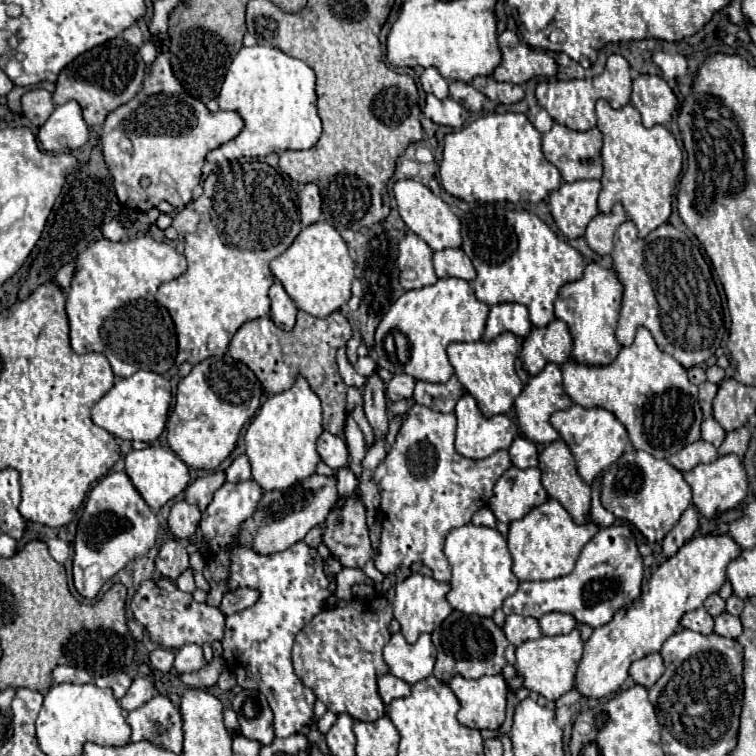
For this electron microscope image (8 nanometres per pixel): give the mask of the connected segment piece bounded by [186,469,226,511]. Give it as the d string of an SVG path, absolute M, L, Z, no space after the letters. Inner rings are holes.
M220 469L214 471L214 473L208 473L208 475L204 475L204 477L198 477L198 479L186 489L186 501L188 501L190 505L196 505L200 511L204 511L204 509L210 505L214 493L216 493L224 483L226 483L226 475L224 475L224 471L220 471Z

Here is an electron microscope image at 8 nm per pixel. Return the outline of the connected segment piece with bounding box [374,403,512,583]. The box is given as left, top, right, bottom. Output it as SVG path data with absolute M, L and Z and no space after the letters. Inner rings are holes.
M414 403L406 413L404 413L404 423L398 429L396 441L392 451L386 455L386 459L376 467L374 479L382 491L382 537L378 551L374 553L374 567L390 575L396 569L410 567L412 563L420 561L422 565L430 567L434 573L434 579L440 583L450 581L450 563L444 555L444 539L446 535L456 529L464 527L470 523L472 515L486 507L488 499L492 497L492 487L496 479L512 467L508 451L496 451L494 455L482 459L482 461L470 461L464 459L462 455L456 453L454 449L454 415L444 415L444 413L434 413L432 409L426 409L424 405Z

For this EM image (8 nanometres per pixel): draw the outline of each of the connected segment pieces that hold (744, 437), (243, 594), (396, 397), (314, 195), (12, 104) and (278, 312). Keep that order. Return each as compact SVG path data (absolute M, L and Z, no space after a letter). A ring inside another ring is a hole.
M740 427L736 431L730 431L730 433L726 433L726 439L720 445L718 455L724 457L724 455L730 455L732 453L732 455L744 459L744 453L748 449L748 441L750 441L750 433L748 433L746 427Z
M240 587L236 591L230 591L226 593L226 597L222 599L222 613L224 615L232 615L236 611L242 611L242 609L248 609L252 607L260 597L260 591L258 589L248 589L248 587Z
M398 375L392 377L392 381L386 387L386 397L390 401L402 401L402 399L410 399L412 391L414 391L416 379L414 377L406 377L406 375Z
M314 183L304 185L304 189L300 191L300 213L302 213L302 225L312 225L318 221L320 213L322 213L322 199L320 199L320 191Z
M14 86L14 89L8 93L8 107L12 109L12 111L16 111L16 113L21 114L21 97L24 94L24 87L21 86Z
M276 279L274 285L270 287L270 293L268 293L270 301L272 301L272 307L270 307L270 319L280 327L280 329L286 329L290 331L296 323L296 305L294 301L288 297L288 293L284 291L282 283Z

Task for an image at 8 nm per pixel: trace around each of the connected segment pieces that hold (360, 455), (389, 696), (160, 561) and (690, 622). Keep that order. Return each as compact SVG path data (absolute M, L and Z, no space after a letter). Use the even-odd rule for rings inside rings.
M348 417L348 423L346 423L344 433L346 433L346 443L348 443L348 449L350 449L350 457L352 457L350 469L352 469L352 471L358 475L358 479L360 479L360 471L362 471L360 463L362 463L362 459L364 459L364 455L366 455L364 433L362 433L362 429L356 425L356 421L354 421L352 417Z
M386 673L384 677L378 679L378 693L380 693L384 705L388 705L396 697L406 697L410 693L410 685L406 681Z
M178 539L166 541L158 551L156 571L166 579L176 581L186 569L188 569L188 551L186 551L186 547Z
M696 609L696 611L690 611L682 617L682 627L684 629L690 629L690 631L698 631L702 635L710 635L714 631L714 621L712 617L706 613L706 609Z

